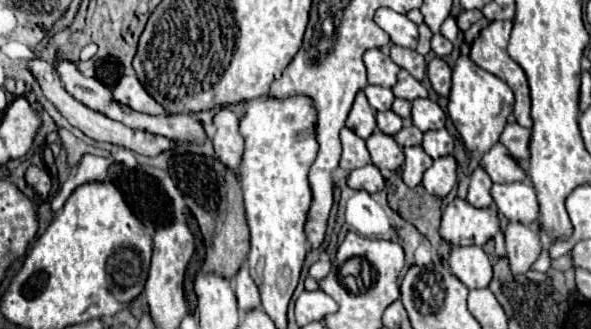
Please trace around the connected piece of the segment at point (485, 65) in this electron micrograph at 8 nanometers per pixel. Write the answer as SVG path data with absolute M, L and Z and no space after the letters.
M505 20L505 22L493 22L491 26L487 26L479 38L471 44L471 58L475 64L479 64L483 70L495 74L497 78L505 80L509 84L509 88L513 90L515 94L515 106L513 106L513 114L517 118L517 122L525 128L531 128L533 122L531 122L531 100L529 100L529 84L527 84L527 76L525 72L521 70L521 66L511 60L511 56L507 54L507 42L509 42L509 34L511 34L511 22Z

